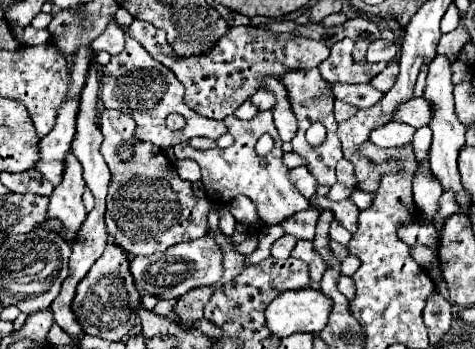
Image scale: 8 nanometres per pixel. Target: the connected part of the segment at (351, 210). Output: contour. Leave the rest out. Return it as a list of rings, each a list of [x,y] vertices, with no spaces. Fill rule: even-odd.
[[[315,196],[315,202],[317,202],[319,206],[327,206],[327,208],[339,218],[339,222],[341,222],[351,234],[355,234],[355,230],[357,230],[359,208],[357,208],[349,198],[347,198],[347,200],[341,200],[341,202],[333,202],[333,200],[329,200],[329,198]]]

